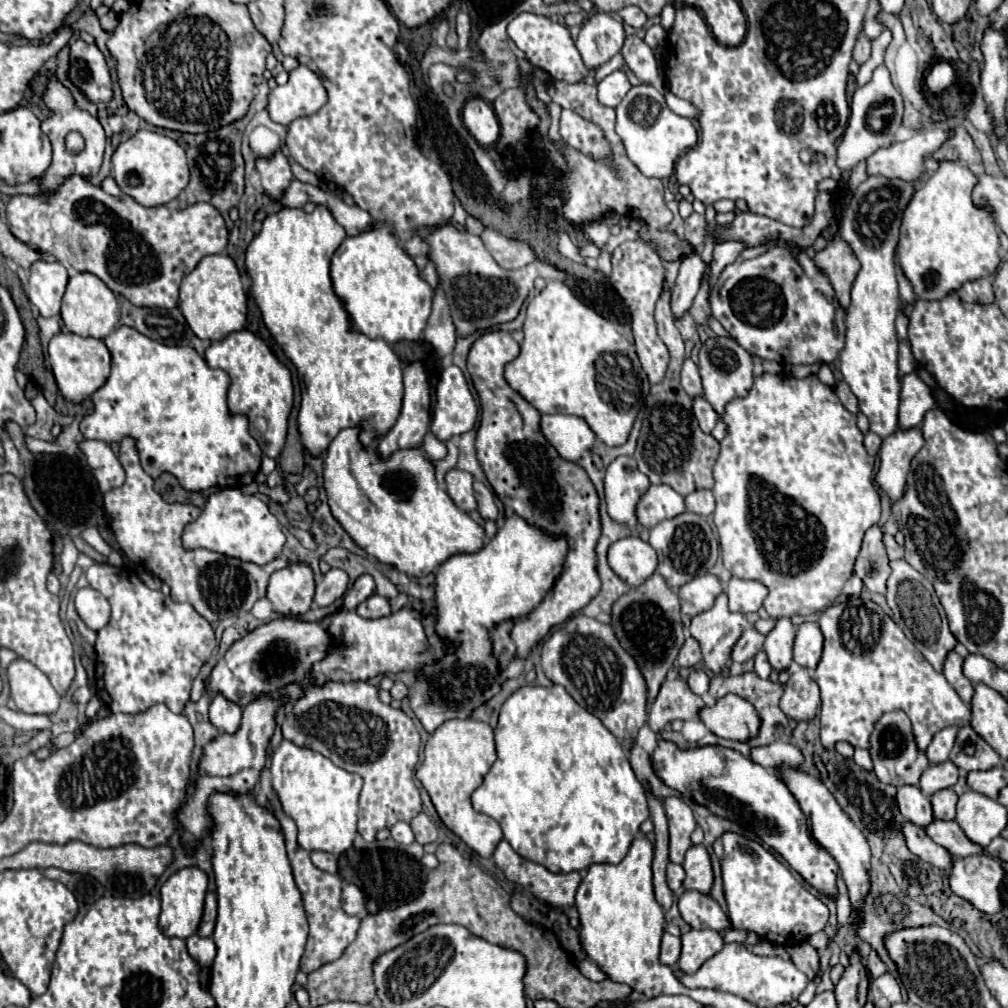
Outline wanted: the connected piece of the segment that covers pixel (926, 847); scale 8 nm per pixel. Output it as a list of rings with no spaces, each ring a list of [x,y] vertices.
[[[902,821],[902,835],[904,835],[904,841],[908,845],[908,849],[920,857],[922,861],[934,865],[934,867],[940,867],[940,869],[950,869],[952,867],[952,855],[936,845],[926,833],[922,827],[914,825],[912,821]]]

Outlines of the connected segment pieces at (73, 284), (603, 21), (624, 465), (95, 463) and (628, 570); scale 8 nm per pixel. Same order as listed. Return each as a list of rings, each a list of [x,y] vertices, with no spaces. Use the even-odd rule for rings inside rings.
[[[76,273],[68,279],[68,287],[66,287],[66,293],[62,297],[60,315],[62,315],[66,331],[82,335],[82,337],[104,339],[118,325],[120,309],[118,309],[116,295],[100,277],[96,277],[94,273]]]
[[[594,13],[584,21],[576,39],[576,47],[588,69],[598,69],[622,49],[624,37],[626,33],[622,21],[610,13]]]
[[[616,457],[608,465],[604,479],[608,515],[624,527],[638,525],[636,505],[648,487],[650,481],[644,473],[638,471],[634,457]]]
[[[84,439],[84,441],[80,441],[78,447],[86,455],[88,469],[94,475],[94,479],[98,481],[100,493],[108,493],[124,483],[126,473],[108,443],[96,441],[96,439],[92,439],[92,441]]]
[[[624,537],[610,545],[608,565],[630,587],[642,585],[658,565],[656,551],[640,537]]]

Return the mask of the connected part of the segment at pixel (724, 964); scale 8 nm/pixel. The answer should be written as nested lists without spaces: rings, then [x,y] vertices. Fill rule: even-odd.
[[[728,943],[720,953],[710,957],[696,973],[684,973],[678,967],[672,967],[674,975],[688,989],[716,989],[724,993],[738,995],[758,1007],[776,1007],[798,999],[806,989],[808,977],[794,967],[790,959],[782,957],[758,957],[742,943]]]

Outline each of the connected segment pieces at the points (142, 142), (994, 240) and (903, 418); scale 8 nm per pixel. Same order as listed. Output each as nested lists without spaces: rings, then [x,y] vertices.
[[[142,129],[130,139],[122,141],[112,155],[112,177],[116,179],[122,193],[136,199],[142,207],[158,207],[170,203],[186,187],[190,171],[184,149],[170,137]]]
[[[940,161],[932,177],[912,195],[904,211],[896,255],[918,299],[940,299],[950,291],[956,291],[964,281],[990,277],[998,269],[1000,265],[998,227],[994,223],[992,209],[988,205],[982,205],[982,207],[974,205],[972,191],[976,185],[978,185],[978,179],[966,165],[960,165],[958,161]]]
[[[918,369],[904,375],[902,393],[900,393],[900,411],[898,411],[898,427],[910,429],[922,423],[926,411],[934,405],[934,397],[930,387],[920,379]]]

